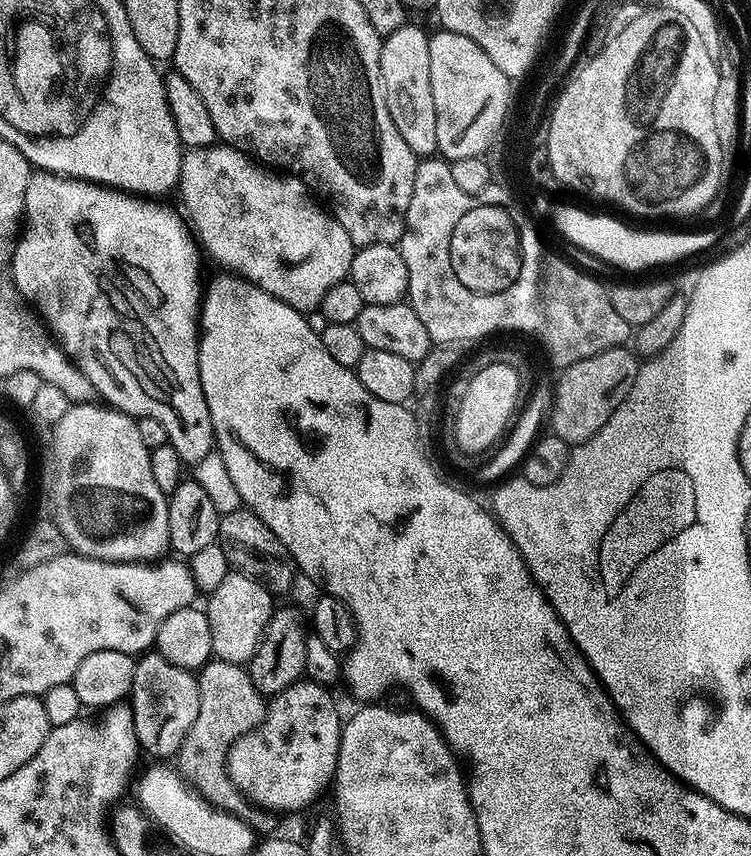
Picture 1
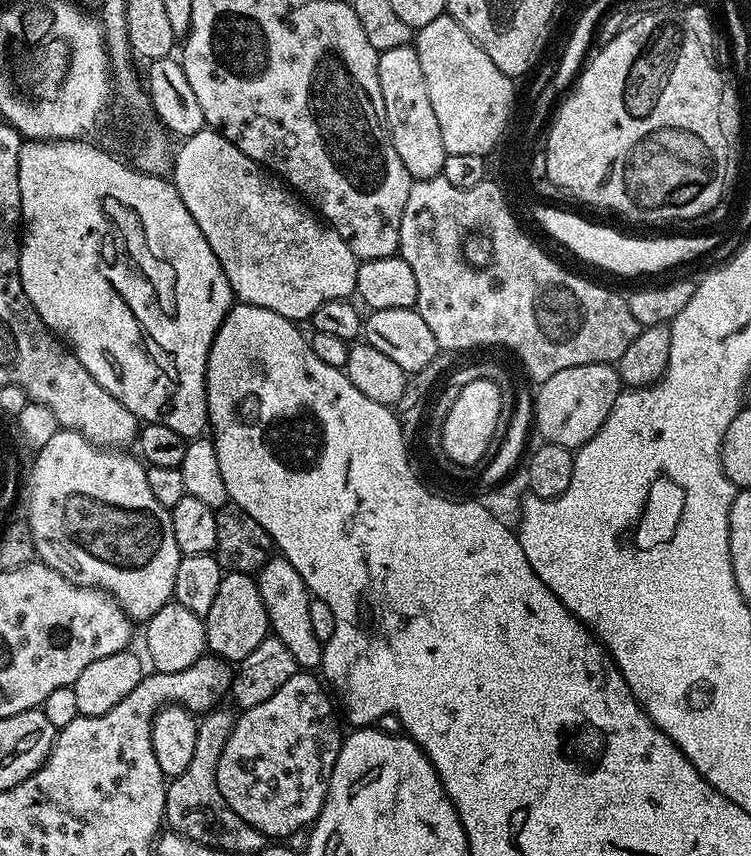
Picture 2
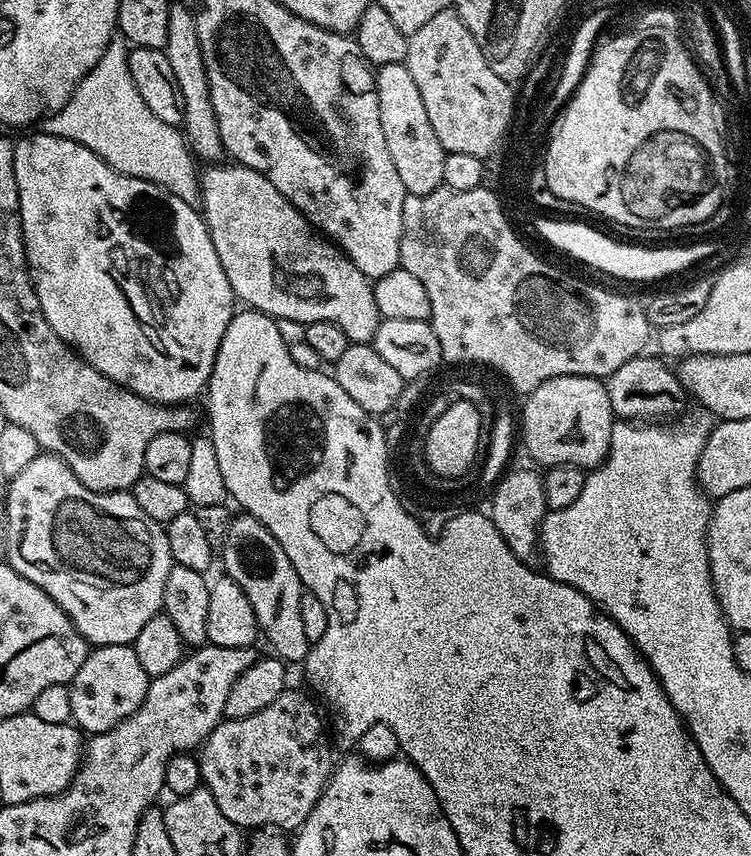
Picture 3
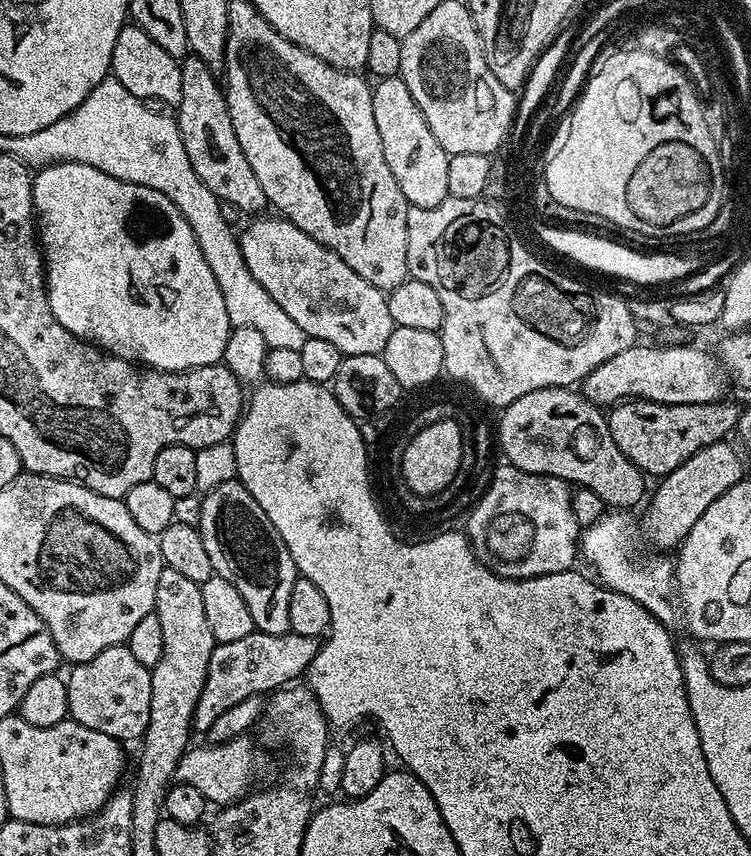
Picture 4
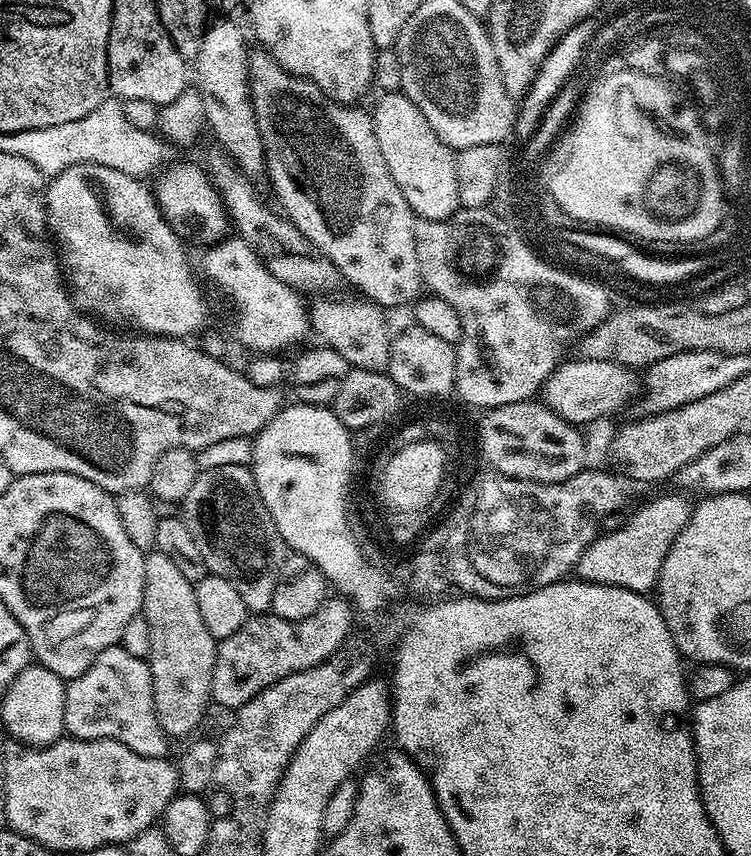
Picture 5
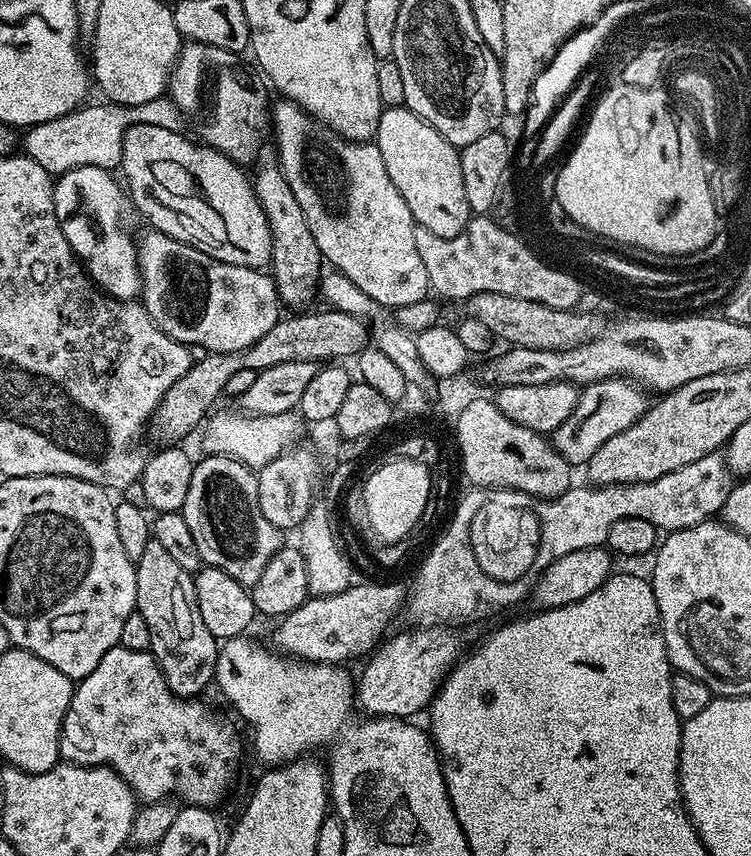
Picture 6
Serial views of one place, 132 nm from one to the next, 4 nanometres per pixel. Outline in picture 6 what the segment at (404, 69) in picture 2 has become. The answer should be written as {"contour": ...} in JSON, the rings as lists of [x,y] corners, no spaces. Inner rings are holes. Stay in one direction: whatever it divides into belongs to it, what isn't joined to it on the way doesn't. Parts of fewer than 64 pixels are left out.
{"contour":[[[406,106],[381,111],[374,142],[382,154],[382,162],[386,162],[390,182],[406,198],[406,206],[410,206],[410,214],[419,227],[442,238],[454,238],[468,225],[466,186],[462,186],[460,153],[455,144]]]}

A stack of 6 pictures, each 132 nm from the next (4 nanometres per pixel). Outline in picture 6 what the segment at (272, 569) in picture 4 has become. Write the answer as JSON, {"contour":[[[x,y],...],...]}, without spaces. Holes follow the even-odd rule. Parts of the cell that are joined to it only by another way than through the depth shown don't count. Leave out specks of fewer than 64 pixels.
{"contour":[[[204,456],[193,467],[190,478],[190,490],[186,493],[186,502],[182,509],[186,518],[186,526],[190,526],[190,534],[194,534],[194,543],[198,545],[198,554],[207,567],[226,570],[234,582],[251,590],[258,578],[262,578],[262,570],[266,570],[266,562],[282,546],[281,529],[268,521],[266,514],[262,514],[257,473],[229,456]]]}

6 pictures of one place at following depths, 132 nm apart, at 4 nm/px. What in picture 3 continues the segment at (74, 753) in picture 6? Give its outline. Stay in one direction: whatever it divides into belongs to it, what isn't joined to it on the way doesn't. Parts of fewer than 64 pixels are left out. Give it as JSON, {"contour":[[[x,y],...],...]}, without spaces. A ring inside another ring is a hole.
{"contour":[[[101,644],[88,653],[78,674],[74,674],[70,690],[70,710],[75,727],[81,733],[105,732],[118,722],[130,718],[146,698],[150,677],[138,662],[138,654],[131,644]]]}

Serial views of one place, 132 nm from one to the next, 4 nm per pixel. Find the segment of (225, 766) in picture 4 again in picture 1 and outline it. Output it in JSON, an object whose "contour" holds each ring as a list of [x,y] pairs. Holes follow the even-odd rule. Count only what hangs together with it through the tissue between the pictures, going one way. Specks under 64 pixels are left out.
{"contour":[[[301,678],[286,690],[271,697],[264,722],[250,735],[243,736],[228,751],[228,773],[240,792],[266,810],[275,813],[296,812],[312,803],[324,787],[333,783],[340,749],[342,715],[336,709],[336,700],[329,689],[313,680]]]}

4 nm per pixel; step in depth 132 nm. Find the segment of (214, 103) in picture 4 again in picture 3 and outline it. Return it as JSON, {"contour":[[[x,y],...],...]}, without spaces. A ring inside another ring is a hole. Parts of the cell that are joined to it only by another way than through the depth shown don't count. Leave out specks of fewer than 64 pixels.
{"contour":[[[169,3],[170,23],[166,25],[166,46],[163,51],[170,67],[174,70],[174,78],[182,89],[182,98],[186,102],[186,114],[182,131],[192,149],[193,157],[204,162],[216,162],[225,155],[222,134],[218,132],[218,122],[214,114],[214,102],[210,102],[210,84],[206,78],[206,62],[202,62],[202,46],[198,46],[198,26],[196,12],[184,4]]]}

